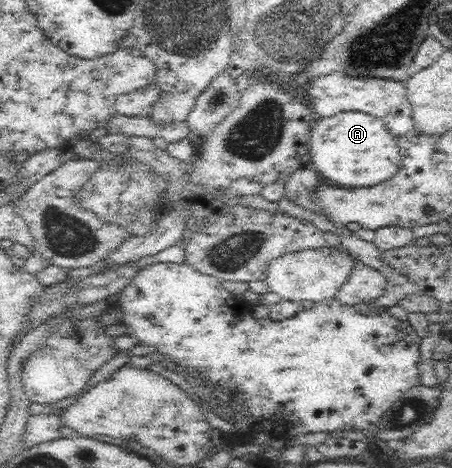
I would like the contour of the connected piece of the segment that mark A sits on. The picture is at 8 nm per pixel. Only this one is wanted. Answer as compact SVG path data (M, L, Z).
M340 112L330 118L322 118L310 131L309 154L311 166L322 172L328 180L342 187L372 186L394 176L398 166L396 138L388 132L380 118L366 112Z

